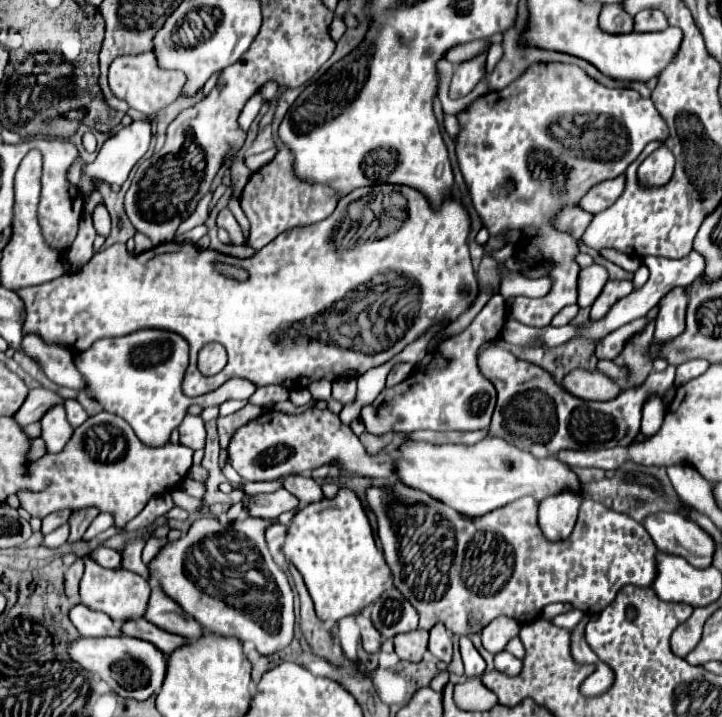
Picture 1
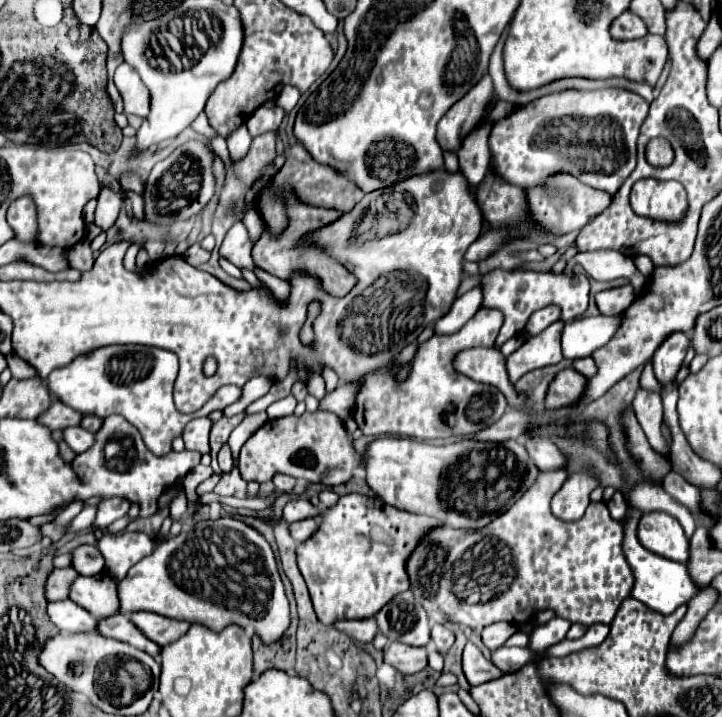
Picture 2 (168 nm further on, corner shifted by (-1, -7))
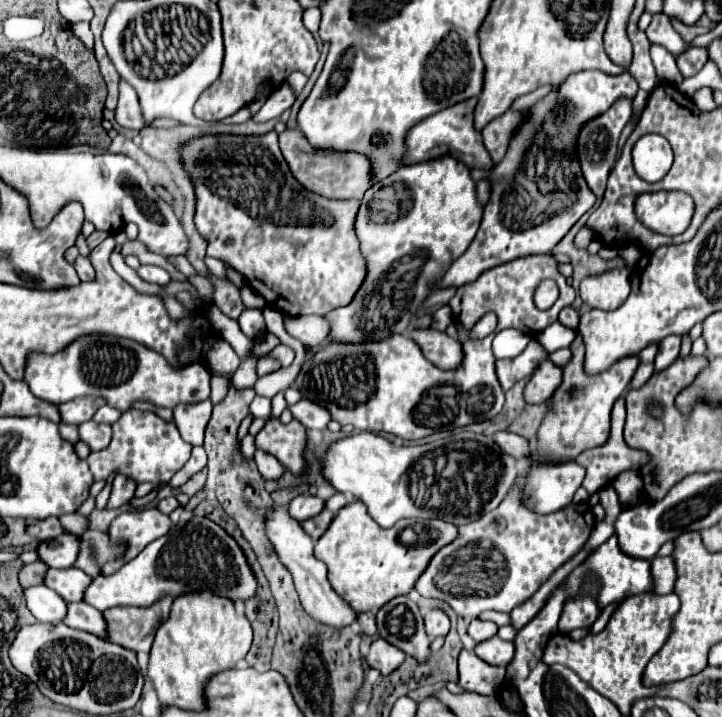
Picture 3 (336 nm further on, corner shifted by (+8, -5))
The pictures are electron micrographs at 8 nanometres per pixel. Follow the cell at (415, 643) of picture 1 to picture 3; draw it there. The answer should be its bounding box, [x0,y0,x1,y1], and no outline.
[367,639,405,675]

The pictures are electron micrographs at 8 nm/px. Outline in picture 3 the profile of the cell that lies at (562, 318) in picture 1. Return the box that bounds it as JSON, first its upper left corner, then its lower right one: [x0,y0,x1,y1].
[495,339,549,391]

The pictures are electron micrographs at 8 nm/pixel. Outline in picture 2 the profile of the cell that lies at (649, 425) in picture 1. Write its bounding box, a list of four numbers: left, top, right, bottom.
[640,361,660,393]

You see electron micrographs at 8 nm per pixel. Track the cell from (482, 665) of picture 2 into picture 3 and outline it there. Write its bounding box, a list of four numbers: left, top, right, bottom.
[459,649,505,695]

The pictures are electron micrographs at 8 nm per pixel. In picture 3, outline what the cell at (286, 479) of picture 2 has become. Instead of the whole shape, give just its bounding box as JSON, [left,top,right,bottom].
[255,451,285,481]

